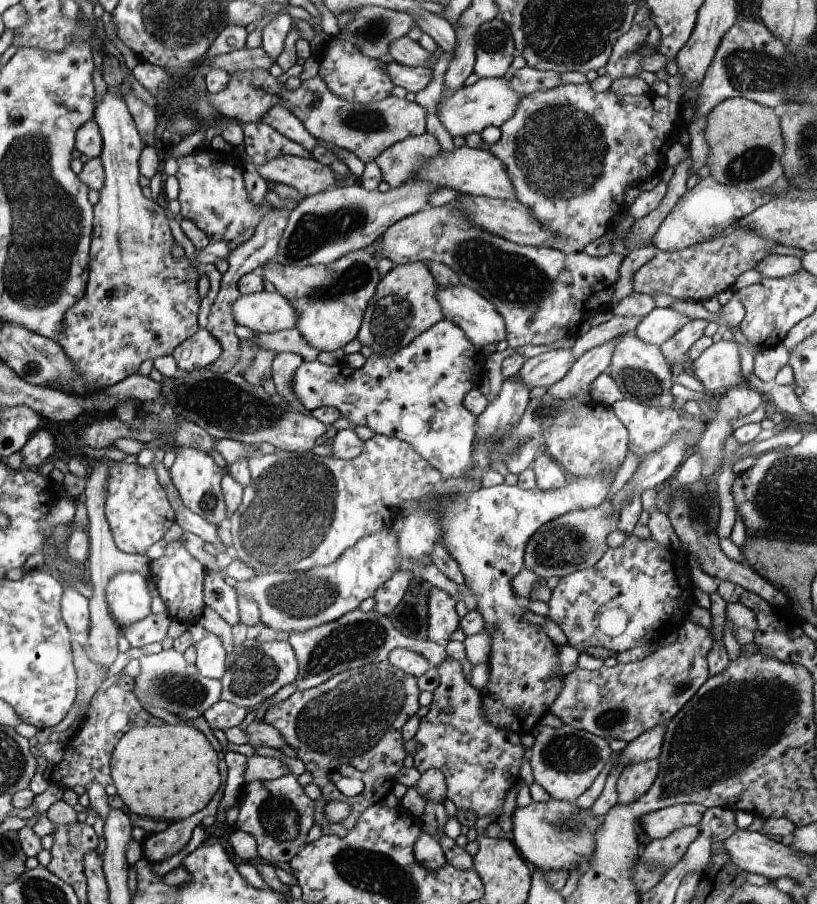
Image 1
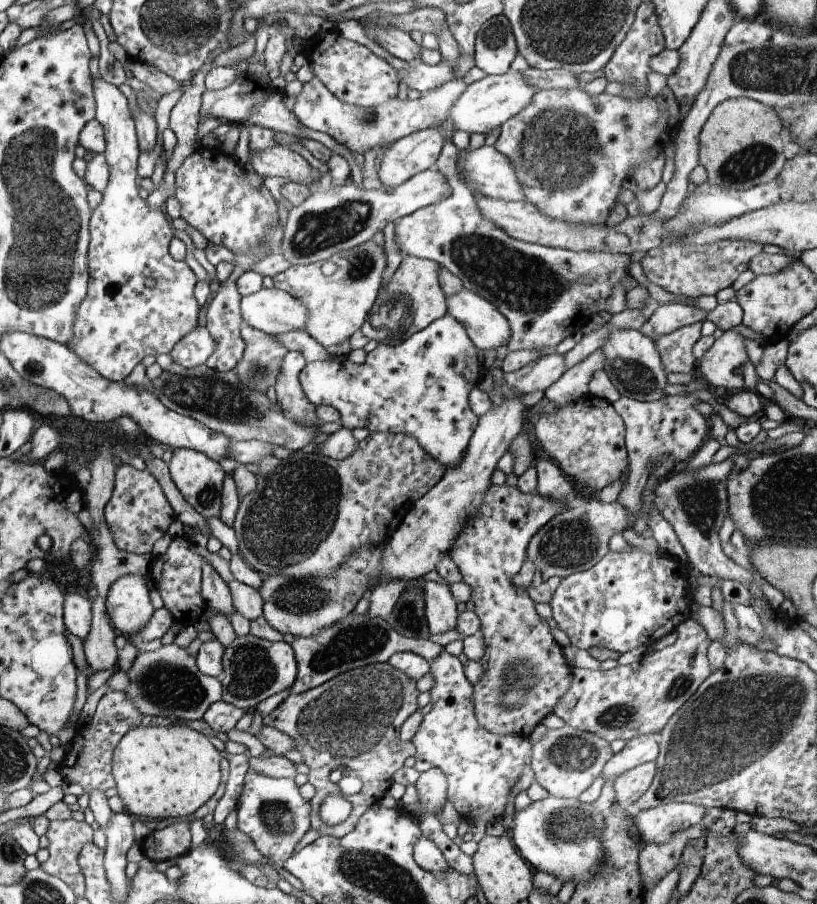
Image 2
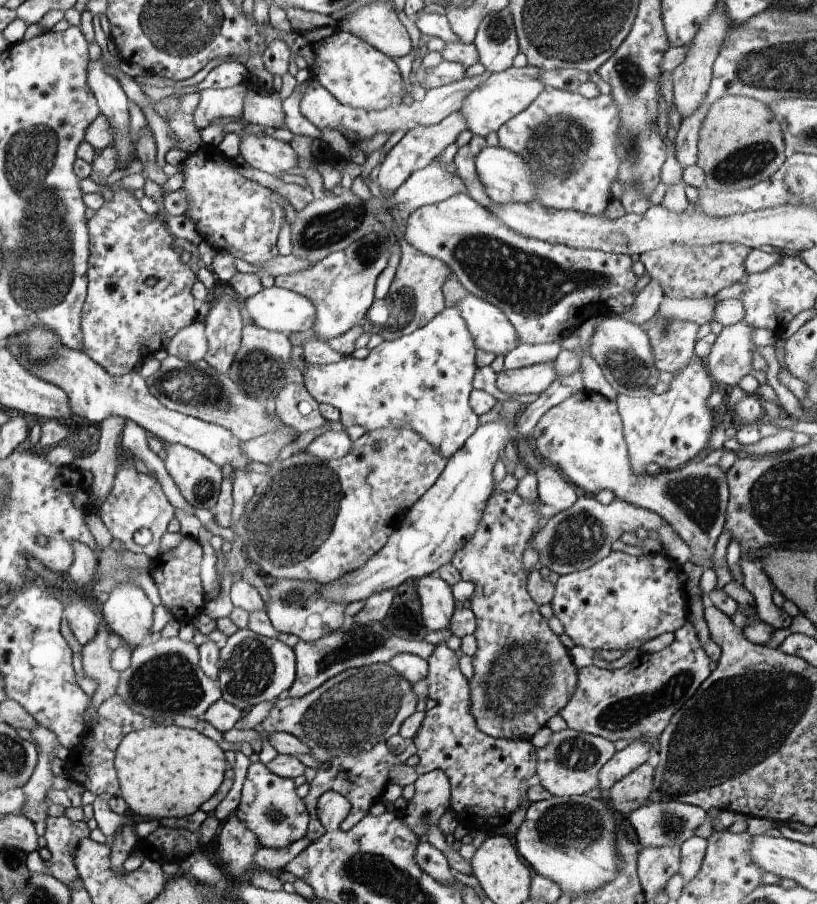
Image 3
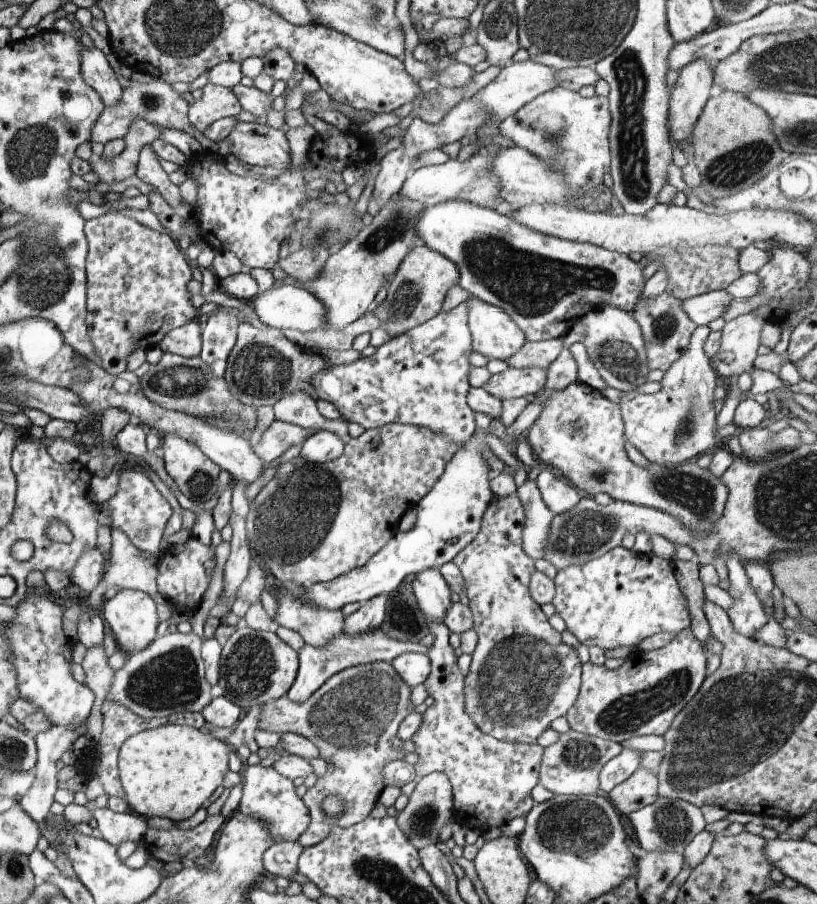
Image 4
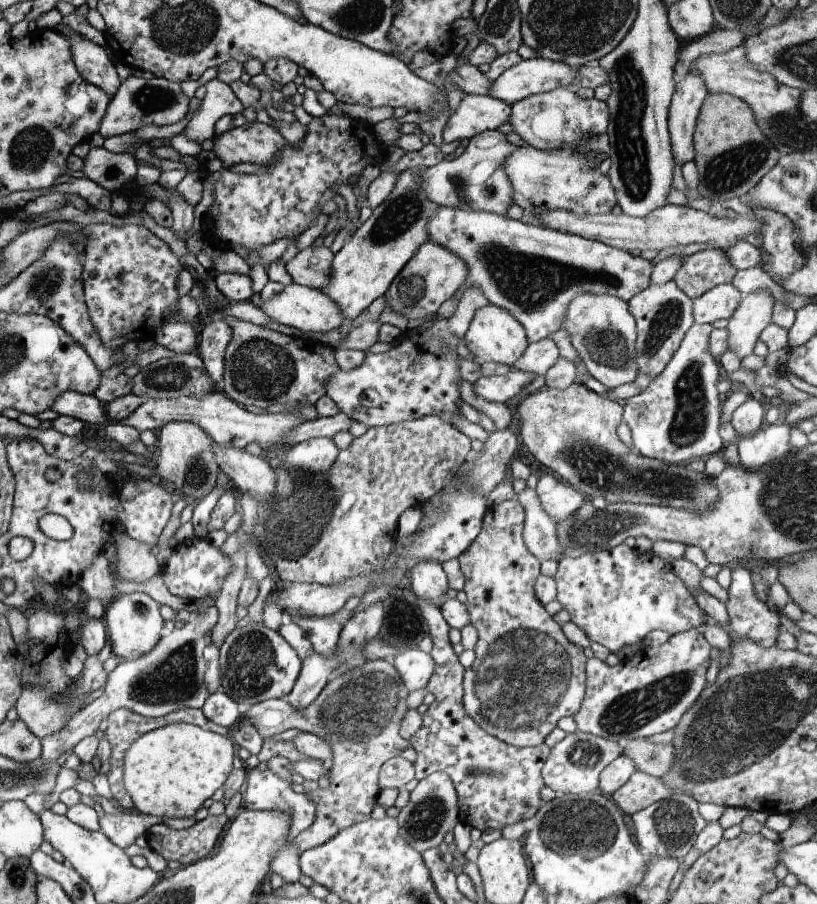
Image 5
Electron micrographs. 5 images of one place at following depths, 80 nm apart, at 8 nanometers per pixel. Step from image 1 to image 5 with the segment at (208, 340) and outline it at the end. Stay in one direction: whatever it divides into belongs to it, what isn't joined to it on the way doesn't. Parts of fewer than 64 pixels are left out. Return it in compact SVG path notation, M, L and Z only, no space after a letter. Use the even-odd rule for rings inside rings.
M177 321L164 324L154 340L155 343L172 350L175 355L188 354L197 347L199 333L190 323Z

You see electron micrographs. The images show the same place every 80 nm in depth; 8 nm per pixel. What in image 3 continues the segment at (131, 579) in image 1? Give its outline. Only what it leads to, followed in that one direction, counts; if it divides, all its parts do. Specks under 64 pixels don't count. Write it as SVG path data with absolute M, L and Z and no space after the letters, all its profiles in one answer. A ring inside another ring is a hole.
M124 582L110 592L100 610L111 633L120 636L122 644L136 648L151 636L154 608L142 588Z

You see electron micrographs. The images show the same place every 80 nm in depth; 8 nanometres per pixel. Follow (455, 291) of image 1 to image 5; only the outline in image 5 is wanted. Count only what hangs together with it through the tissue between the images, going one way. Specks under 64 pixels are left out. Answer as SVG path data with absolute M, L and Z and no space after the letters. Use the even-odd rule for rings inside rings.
M490 303L484 304L474 312L474 318L466 332L465 342L466 347L476 360L475 364L480 366L491 361L513 366L529 344L522 324L518 323L516 318L513 318L505 309Z

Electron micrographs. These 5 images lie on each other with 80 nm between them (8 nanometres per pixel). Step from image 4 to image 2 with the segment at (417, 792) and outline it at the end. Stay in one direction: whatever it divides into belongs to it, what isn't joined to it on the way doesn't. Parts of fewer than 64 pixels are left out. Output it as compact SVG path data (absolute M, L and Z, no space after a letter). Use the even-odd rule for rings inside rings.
M432 768L427 772L420 773L418 781L414 784L416 791L418 791L418 802L420 802L420 809L414 810L411 813L419 824L422 816L428 814L435 814L438 810L442 810L446 804L448 782L446 776L442 773L440 768Z

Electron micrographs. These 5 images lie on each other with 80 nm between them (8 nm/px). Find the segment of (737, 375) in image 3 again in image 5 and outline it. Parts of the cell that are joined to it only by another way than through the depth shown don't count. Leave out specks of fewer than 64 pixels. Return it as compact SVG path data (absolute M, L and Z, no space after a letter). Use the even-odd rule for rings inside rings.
M760 290L741 300L739 308L728 319L728 348L742 360L754 354L754 348L766 326L772 323L776 300L771 292Z

